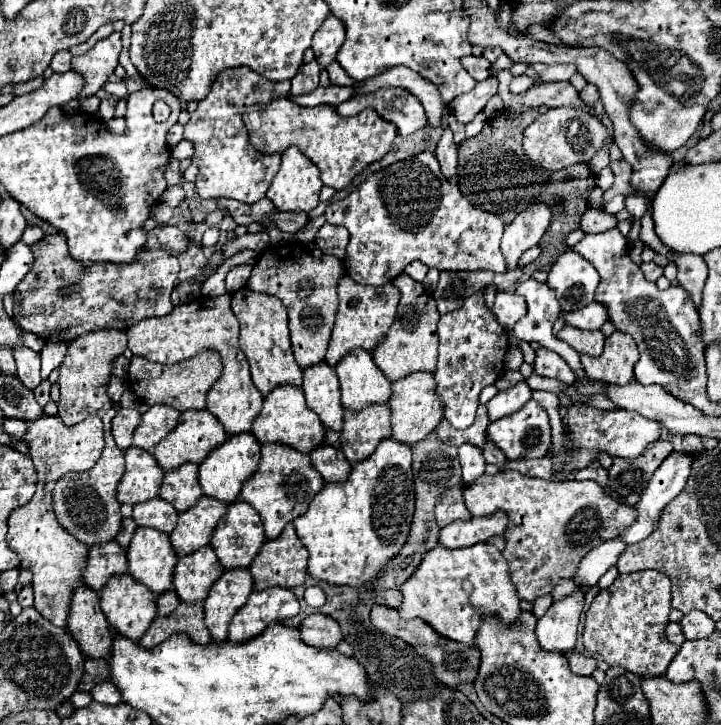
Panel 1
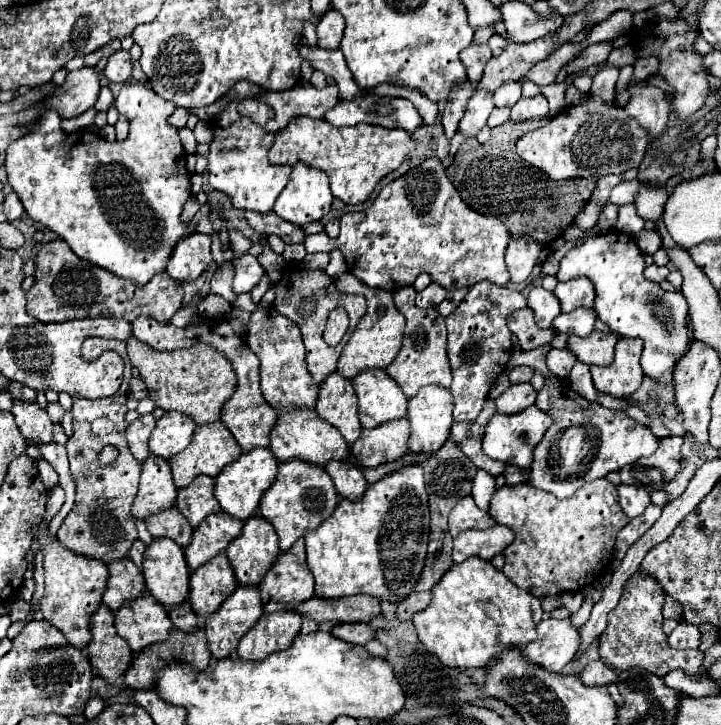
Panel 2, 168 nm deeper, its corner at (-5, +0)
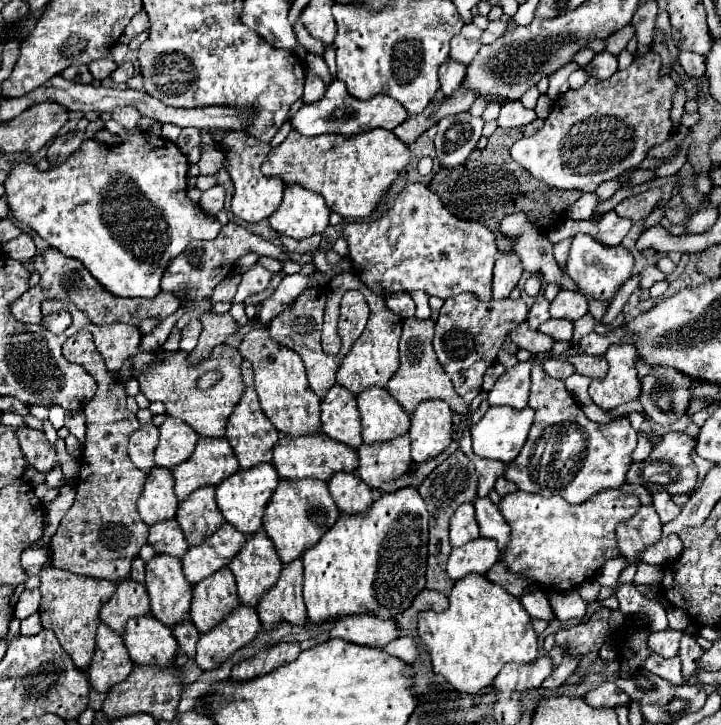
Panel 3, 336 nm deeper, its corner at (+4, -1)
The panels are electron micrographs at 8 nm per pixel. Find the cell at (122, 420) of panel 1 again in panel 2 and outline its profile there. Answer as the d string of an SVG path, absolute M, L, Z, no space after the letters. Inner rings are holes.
M145 414L145 416L139 416L135 422L131 422L125 430L129 450L139 462L143 462L149 456L147 440L149 440L149 434L153 428L155 428L155 418L151 414Z

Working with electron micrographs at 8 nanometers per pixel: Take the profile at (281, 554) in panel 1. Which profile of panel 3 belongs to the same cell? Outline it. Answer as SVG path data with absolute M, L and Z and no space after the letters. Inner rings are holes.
M300 559L284 565L278 583L264 593L256 607L264 629L274 629L282 621L288 621L296 627L304 627L308 623L306 605L302 599L302 579Z

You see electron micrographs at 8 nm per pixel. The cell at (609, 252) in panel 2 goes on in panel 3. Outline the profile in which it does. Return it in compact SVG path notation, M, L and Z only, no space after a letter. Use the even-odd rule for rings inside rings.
M576 233L572 237L572 243L570 243L570 255L568 255L568 263L566 263L566 273L568 273L568 277L572 277L580 285L582 293L588 299L610 301L618 293L618 289L628 281L632 265L634 265L634 257L622 245L618 245L618 247L602 247L590 235Z

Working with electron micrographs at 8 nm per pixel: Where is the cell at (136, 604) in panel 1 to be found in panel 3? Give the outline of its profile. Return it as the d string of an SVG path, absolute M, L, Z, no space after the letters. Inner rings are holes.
M152 615L130 619L124 633L124 645L136 665L172 667L178 657L178 643L172 629L164 627Z

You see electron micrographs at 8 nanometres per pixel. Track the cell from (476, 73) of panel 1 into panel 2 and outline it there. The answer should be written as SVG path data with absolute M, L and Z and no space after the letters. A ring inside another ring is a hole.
M469 46L467 50L463 50L461 54L461 62L467 68L469 80L473 86L479 84L479 78L483 78L483 68L491 58L491 50L485 46Z

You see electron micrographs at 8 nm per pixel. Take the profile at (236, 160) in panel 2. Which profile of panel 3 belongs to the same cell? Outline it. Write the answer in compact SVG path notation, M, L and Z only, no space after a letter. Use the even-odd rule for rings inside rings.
M228 131L220 141L220 149L226 153L226 161L230 165L228 173L236 187L232 197L232 213L248 223L260 223L268 219L268 215L272 215L280 207L284 195L284 183L280 179L268 179L260 173L260 165L264 163L272 147L250 137L246 131Z

